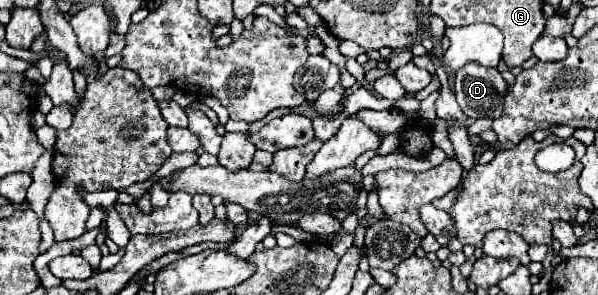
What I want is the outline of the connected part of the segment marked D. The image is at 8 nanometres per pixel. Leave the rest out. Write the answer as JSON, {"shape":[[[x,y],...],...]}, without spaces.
{"shape":[[[469,63],[455,75],[455,97],[461,111],[471,119],[499,119],[507,83],[497,69]]]}

